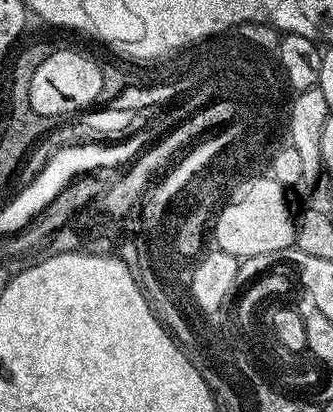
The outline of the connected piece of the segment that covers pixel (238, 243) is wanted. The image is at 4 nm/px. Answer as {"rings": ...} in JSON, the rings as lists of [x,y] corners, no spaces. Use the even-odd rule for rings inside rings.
{"rings":[[[272,177],[256,178],[252,182],[243,181],[242,196],[237,206],[229,207],[220,220],[219,235],[214,239],[221,250],[230,252],[238,259],[253,258],[259,254],[279,255],[296,241],[297,223],[294,214],[288,211],[285,187],[279,186]]]}

